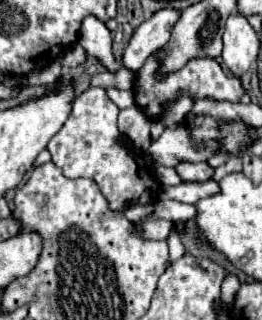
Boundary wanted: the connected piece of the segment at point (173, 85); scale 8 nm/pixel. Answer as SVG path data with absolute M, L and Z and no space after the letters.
M154 51L146 63L136 71L136 79L134 79L134 101L136 107L150 119L150 121L158 121L166 109L178 101L180 97L190 97L192 101L198 99L212 99L212 101L232 101L238 103L242 99L242 95L246 93L240 77L228 73L222 69L222 65L216 59L190 59L180 71L172 71L172 75L162 75L162 79L158 79L156 75L160 73L160 51Z

